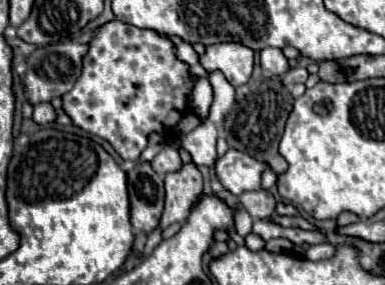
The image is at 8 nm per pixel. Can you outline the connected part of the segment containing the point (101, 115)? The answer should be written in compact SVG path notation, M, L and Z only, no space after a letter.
M109 21L91 41L81 79L77 79L73 91L63 95L63 109L77 127L107 139L123 159L137 159L147 145L149 133L173 133L175 123L187 109L187 97L193 83L195 81L189 77L189 67L175 59L175 49L169 39L149 29L139 29L121 21Z

